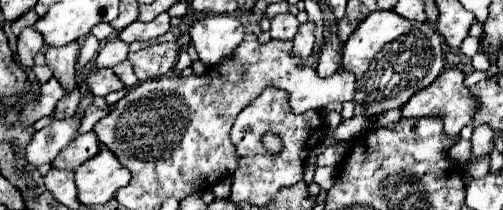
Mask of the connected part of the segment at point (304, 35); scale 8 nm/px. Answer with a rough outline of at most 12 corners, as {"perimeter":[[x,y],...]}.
{"perimeter":[[305,22],[293,40],[293,54],[309,58],[315,36],[313,24]]}

